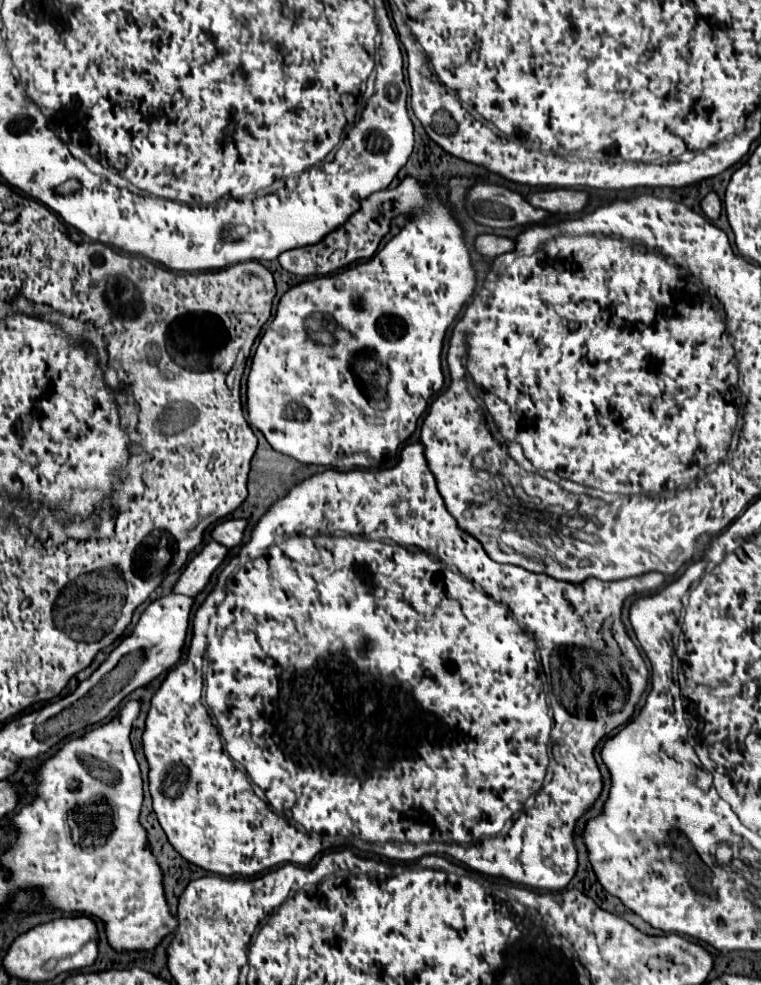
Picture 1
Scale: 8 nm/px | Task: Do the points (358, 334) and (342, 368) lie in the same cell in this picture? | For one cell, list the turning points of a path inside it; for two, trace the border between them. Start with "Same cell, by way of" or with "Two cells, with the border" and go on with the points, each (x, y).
Same cell, by way of (362, 342)

